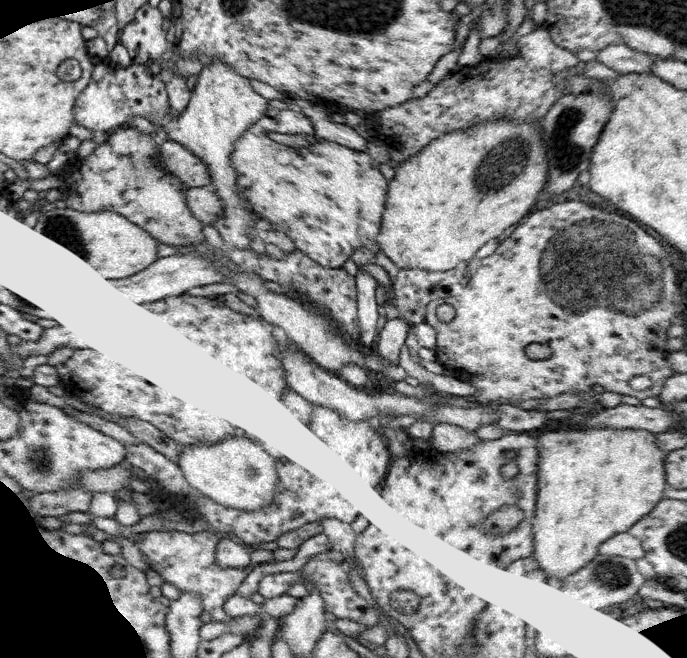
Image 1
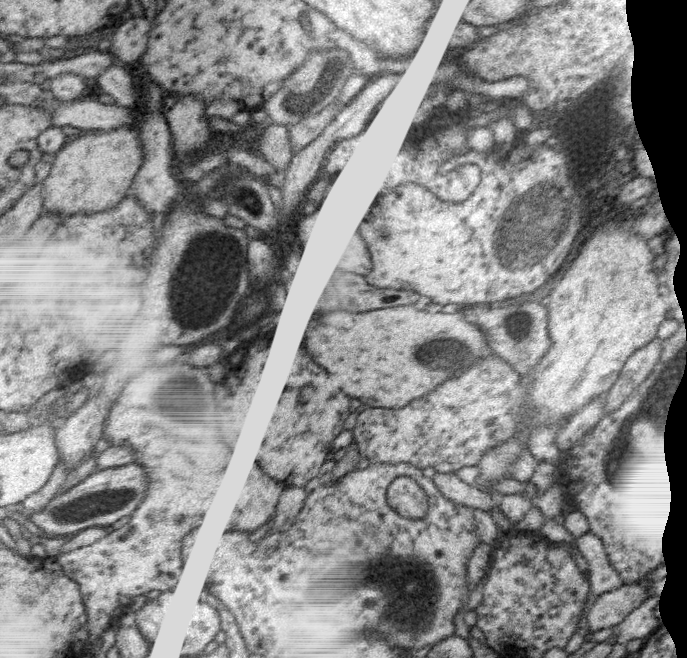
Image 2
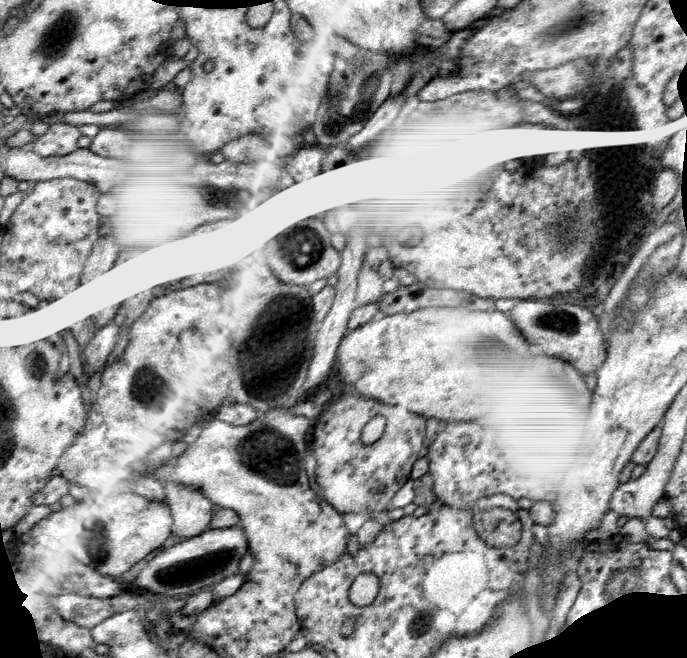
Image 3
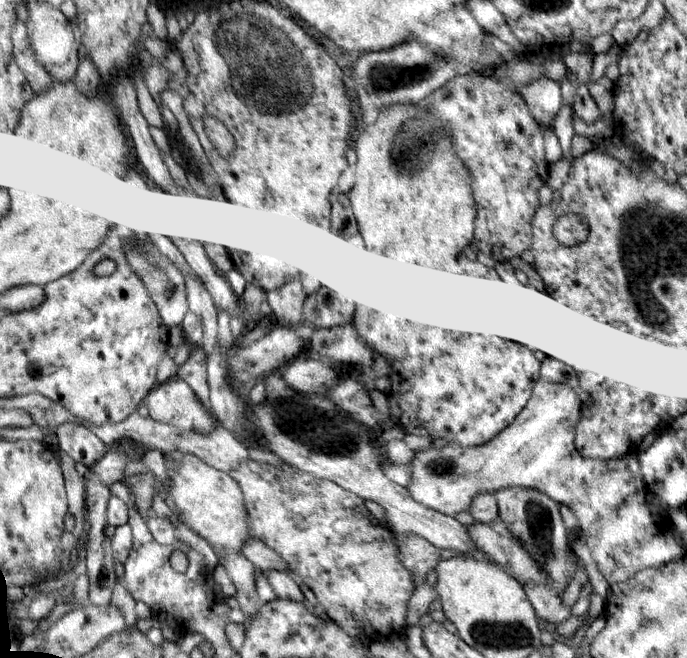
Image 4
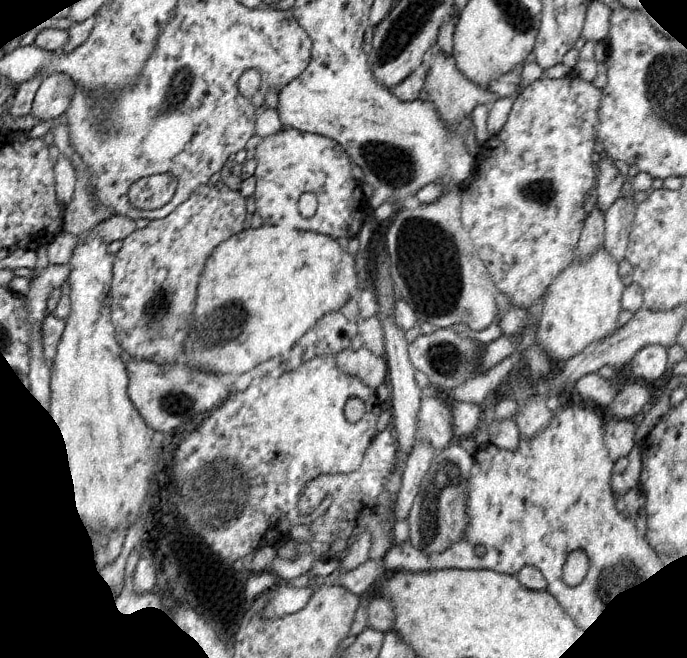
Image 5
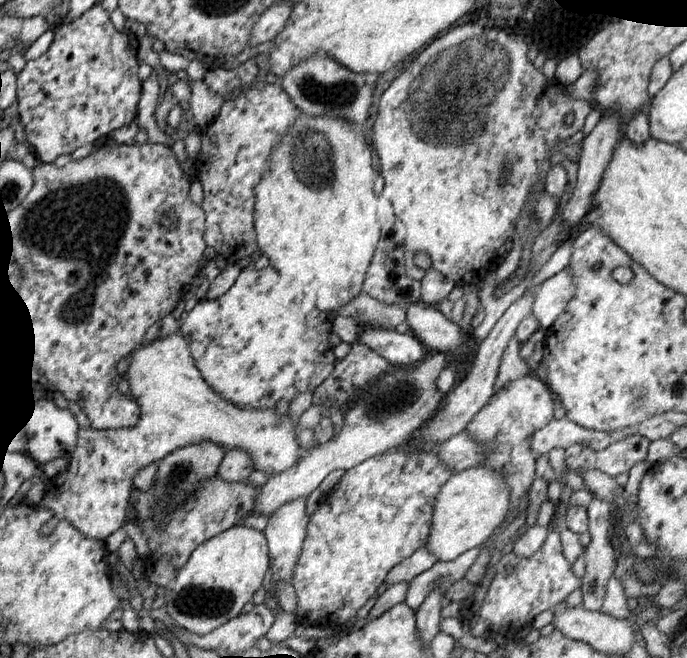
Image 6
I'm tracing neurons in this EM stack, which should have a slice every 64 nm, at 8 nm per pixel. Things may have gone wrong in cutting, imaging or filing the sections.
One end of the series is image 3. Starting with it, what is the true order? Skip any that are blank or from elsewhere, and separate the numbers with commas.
3, 5, 2, 4, 6, 1

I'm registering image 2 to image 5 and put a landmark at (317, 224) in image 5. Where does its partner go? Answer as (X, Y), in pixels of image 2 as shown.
(308, 373)

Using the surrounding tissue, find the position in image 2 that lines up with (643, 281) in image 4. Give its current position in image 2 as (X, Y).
(369, 578)

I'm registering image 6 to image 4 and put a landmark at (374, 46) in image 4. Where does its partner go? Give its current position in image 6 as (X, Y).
(356, 68)

